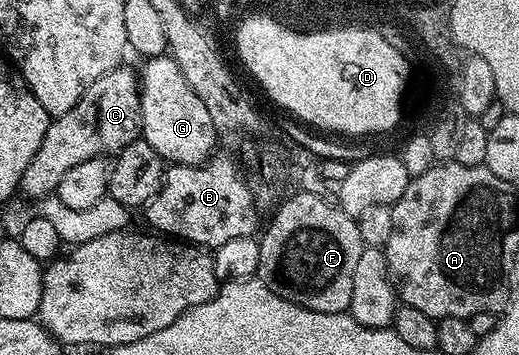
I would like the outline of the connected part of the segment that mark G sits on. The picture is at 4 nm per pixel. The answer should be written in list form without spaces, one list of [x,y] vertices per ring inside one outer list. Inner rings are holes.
[[[168,54],[149,57],[144,60],[145,68],[140,68],[139,82],[141,84],[141,135],[159,153],[166,164],[176,165],[183,163],[192,167],[208,164],[209,158],[218,150],[217,138],[219,132],[211,121],[211,113],[207,113],[207,105],[199,101],[195,89],[187,83],[187,77],[179,69],[179,65]]]

